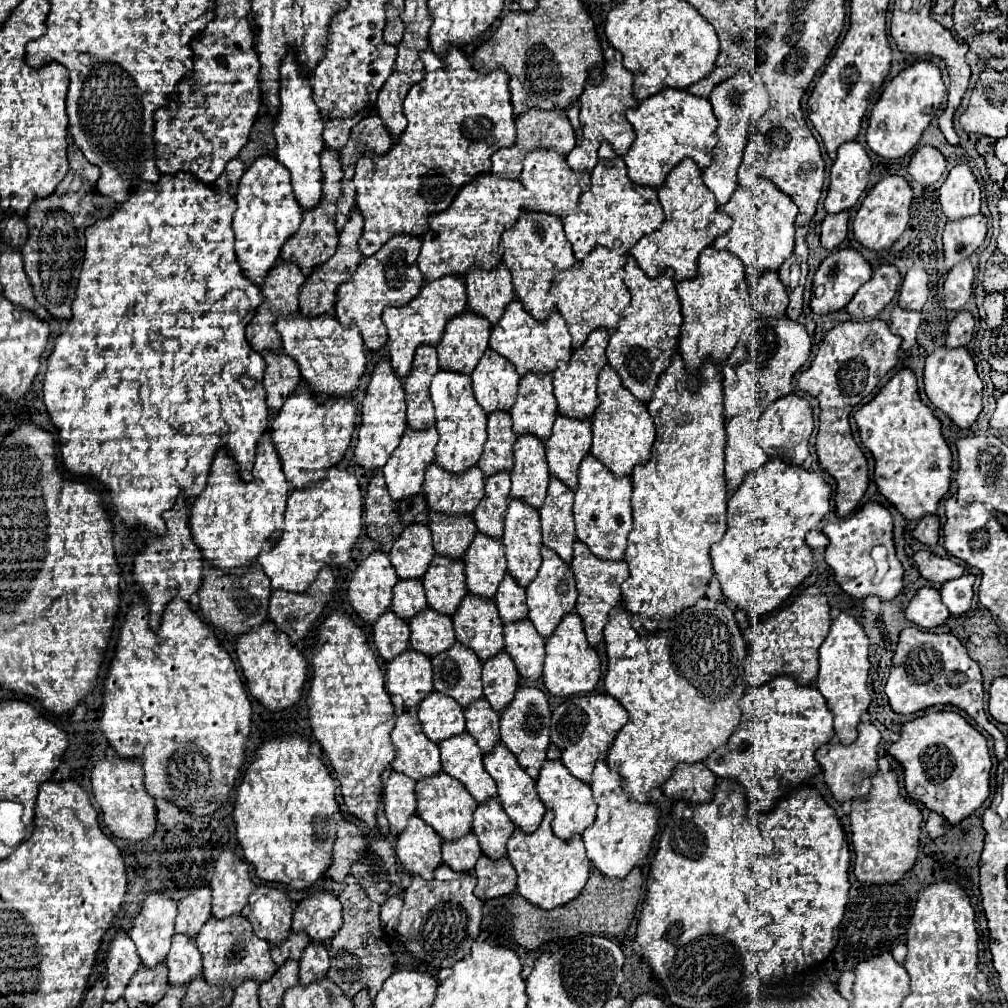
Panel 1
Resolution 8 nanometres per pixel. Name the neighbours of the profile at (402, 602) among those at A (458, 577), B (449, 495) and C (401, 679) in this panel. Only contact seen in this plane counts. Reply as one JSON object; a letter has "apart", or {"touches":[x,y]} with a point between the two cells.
{"A":{"touches":[424,593]},"B":"apart","C":"apart"}

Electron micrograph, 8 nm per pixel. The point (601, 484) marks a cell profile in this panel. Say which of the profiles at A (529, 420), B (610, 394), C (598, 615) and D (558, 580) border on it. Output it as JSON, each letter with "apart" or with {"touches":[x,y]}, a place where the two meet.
{"A":"apart","B":{"touches":[606,468]},"C":{"touches":[596,555]},"D":"apart"}

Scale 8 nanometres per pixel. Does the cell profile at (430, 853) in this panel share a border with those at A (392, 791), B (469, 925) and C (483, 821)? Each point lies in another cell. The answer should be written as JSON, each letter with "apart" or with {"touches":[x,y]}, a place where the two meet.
{"A":{"touches":[407,824]},"B":{"touches":[431,877]},"C":"apart"}

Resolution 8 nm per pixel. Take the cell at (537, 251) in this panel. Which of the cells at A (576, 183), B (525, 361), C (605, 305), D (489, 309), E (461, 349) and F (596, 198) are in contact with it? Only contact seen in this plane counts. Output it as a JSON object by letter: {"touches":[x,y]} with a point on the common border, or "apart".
{"A":{"touches":[546,213]},"B":{"touches":[532,315]},"C":{"touches":[556,287]},"D":{"touches":[511,279]},"E":"apart","F":{"touches":[568,240]}}

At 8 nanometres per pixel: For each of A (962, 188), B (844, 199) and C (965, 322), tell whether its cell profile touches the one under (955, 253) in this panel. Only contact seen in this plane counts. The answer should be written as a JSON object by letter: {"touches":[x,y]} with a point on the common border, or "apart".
{"A":{"touches":[963,217]},"B":"apart","C":"apart"}

